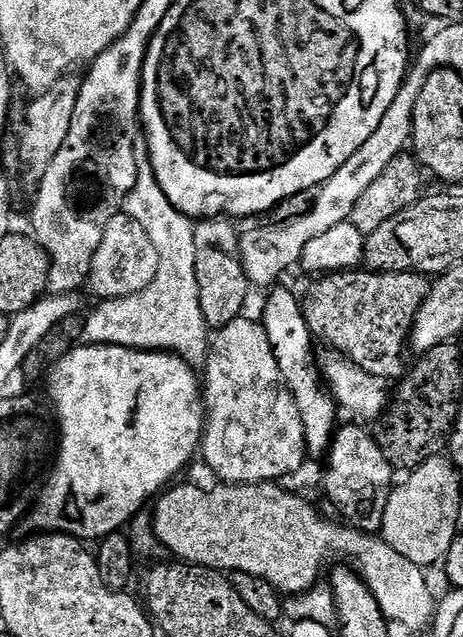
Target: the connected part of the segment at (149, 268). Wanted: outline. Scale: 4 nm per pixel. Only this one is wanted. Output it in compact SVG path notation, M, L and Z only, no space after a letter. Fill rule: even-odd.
M116 214L106 224L106 232L102 232L102 244L98 244L98 252L94 252L92 271L87 285L97 294L97 299L111 300L125 298L131 294L142 292L154 280L158 272L158 252L150 236L129 214Z

